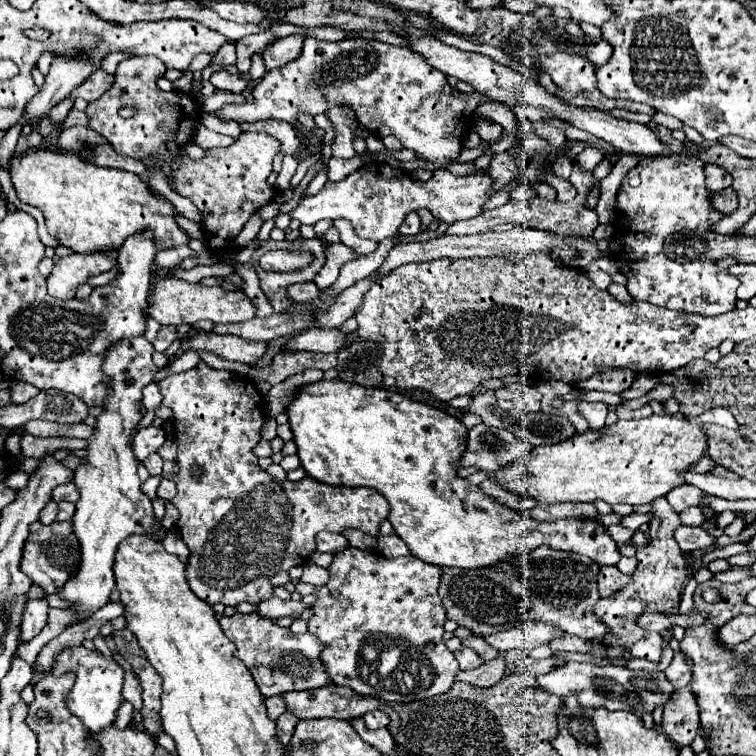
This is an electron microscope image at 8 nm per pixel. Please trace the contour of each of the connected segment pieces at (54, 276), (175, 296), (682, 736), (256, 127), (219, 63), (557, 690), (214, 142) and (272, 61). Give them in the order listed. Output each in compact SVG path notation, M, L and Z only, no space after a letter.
M72 253L56 261L52 273L48 275L48 293L56 299L72 299L80 285L88 283L90 277L100 275L116 265L116 253L108 255L88 255Z
M164 277L156 283L150 295L150 317L160 325L182 325L210 319L214 323L238 323L254 317L254 305L242 291L224 291L220 287L206 287L202 283L186 283L176 277Z
M682 687L668 699L664 705L664 717L660 723L660 731L666 733L678 747L690 745L700 731L698 719L698 703L696 695L692 695L690 687Z
M260 121L260 123L242 123L240 125L246 131L258 131L258 133L266 133L272 135L280 141L280 145L284 147L284 155L296 155L298 153L298 137L296 131L290 123L284 121Z
M228 43L224 49L218 51L218 55L212 59L212 63L208 67L212 67L214 73L220 73L220 71L224 71L226 67L230 67L234 63L236 63L236 49L234 49L232 43Z
M566 663L562 667L554 667L552 671L538 675L538 687L542 691L548 691L556 697L576 697L582 707L598 709L604 707L608 711L632 711L634 715L652 713L654 707L660 703L664 705L670 693L674 693L674 687L668 683L662 671L650 673L650 671L634 671L626 667L616 665L594 665L594 663Z
M198 123L196 127L196 133L194 133L194 139L200 147L208 149L208 147L228 147L234 143L234 137L228 137L228 135L220 135L220 133L214 133L210 129L206 129L202 123Z
M290 35L290 37L278 39L276 43L272 43L272 47L268 47L264 51L266 69L270 71L270 69L282 67L288 61L296 59L300 55L300 51L302 51L302 43L304 43L304 39L300 35Z

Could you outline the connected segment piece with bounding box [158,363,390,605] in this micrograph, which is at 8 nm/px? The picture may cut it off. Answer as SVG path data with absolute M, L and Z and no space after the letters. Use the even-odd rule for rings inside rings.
M200 363L198 367L168 375L158 383L162 405L174 411L174 433L178 443L180 465L176 497L172 503L180 511L178 533L190 549L186 579L190 589L206 603L260 603L274 597L270 577L294 565L304 565L310 553L316 551L316 535L320 531L342 533L346 529L360 529L366 535L378 537L380 523L388 517L388 501L370 487L332 487L312 477L302 481L276 481L258 465L252 447L260 441L260 425L266 420L263 397L252 393L244 377L232 371L218 371ZM192 467L200 467L200 477L194 477Z

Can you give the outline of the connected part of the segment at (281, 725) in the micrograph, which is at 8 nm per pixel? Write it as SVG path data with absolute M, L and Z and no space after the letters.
M282 713L278 717L278 735L276 737L278 737L280 745L286 747L290 743L290 737L292 737L292 731L294 731L296 723L298 723L298 719L292 713Z

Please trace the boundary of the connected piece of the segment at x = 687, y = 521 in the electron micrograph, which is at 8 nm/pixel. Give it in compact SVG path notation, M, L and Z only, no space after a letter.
M688 507L680 513L680 521L682 525L690 525L690 527L698 527L706 517L702 515L702 511L698 507Z

